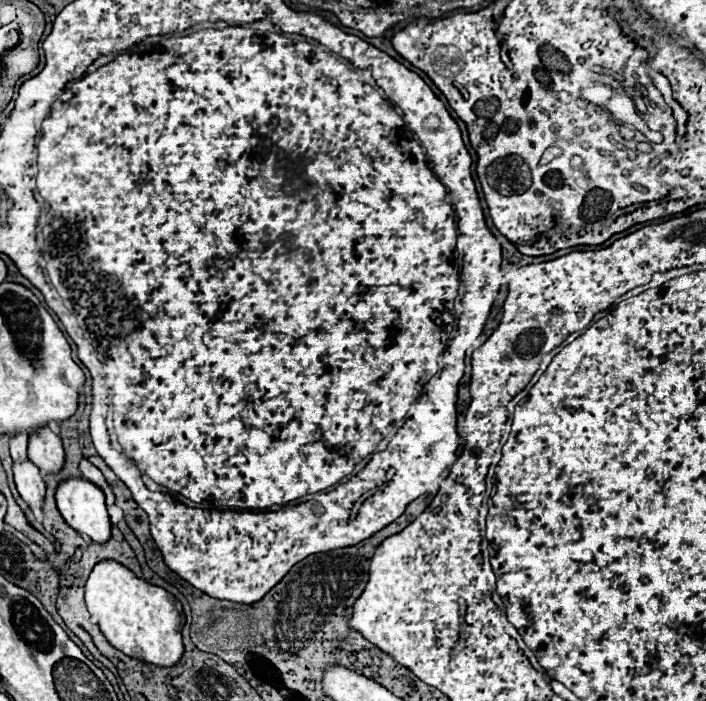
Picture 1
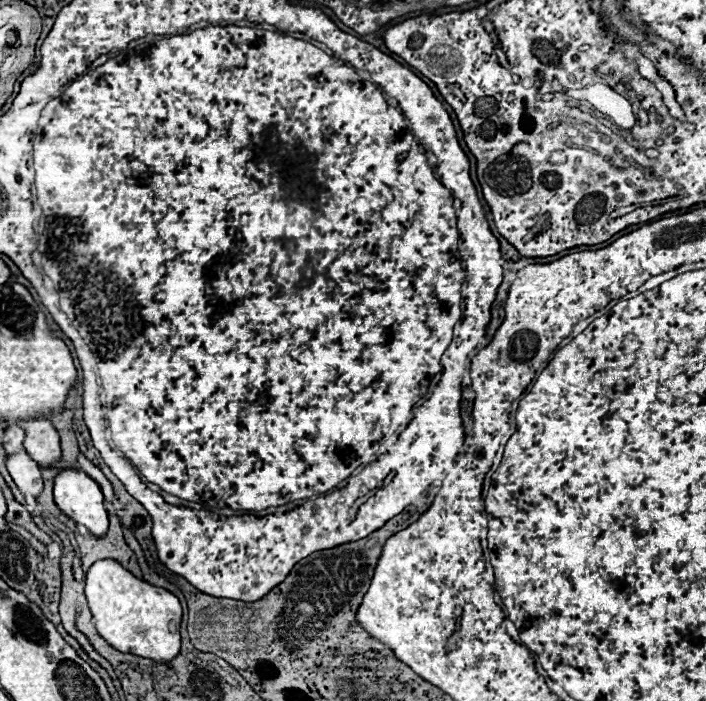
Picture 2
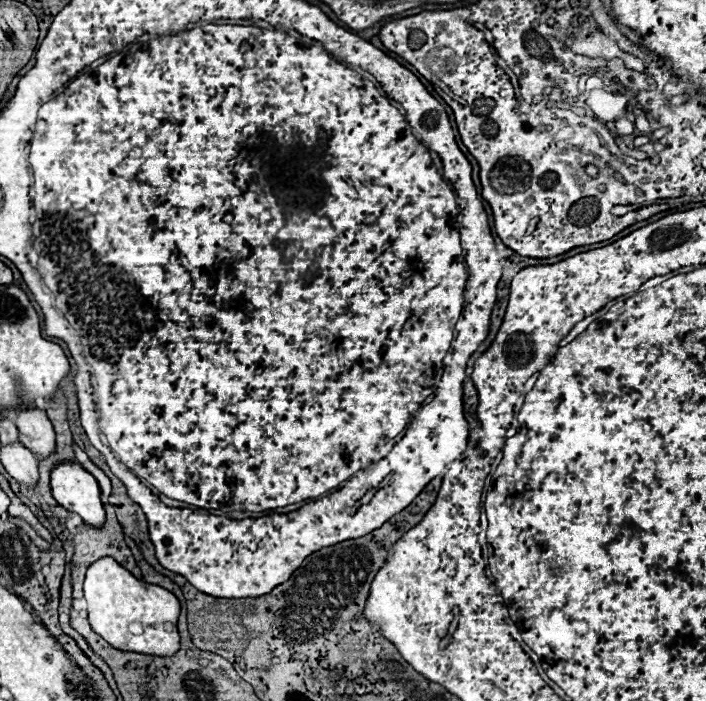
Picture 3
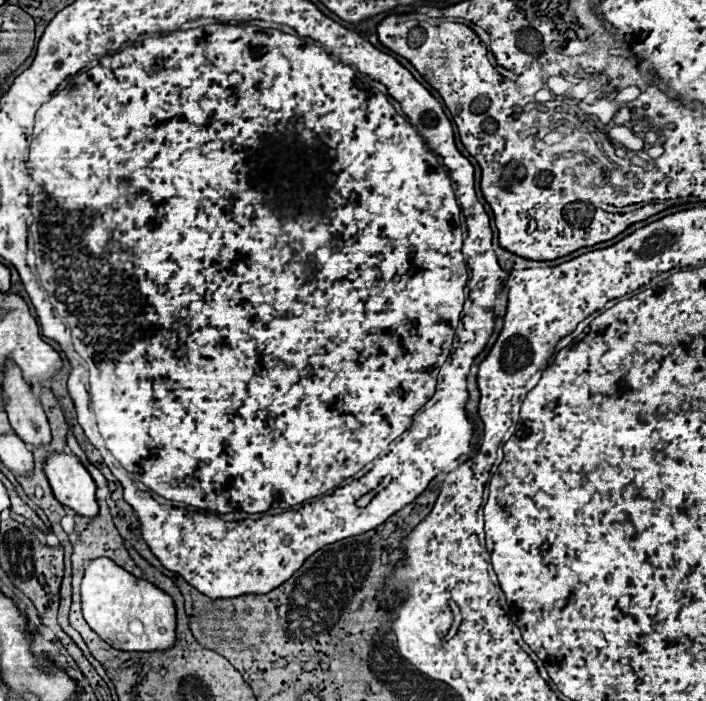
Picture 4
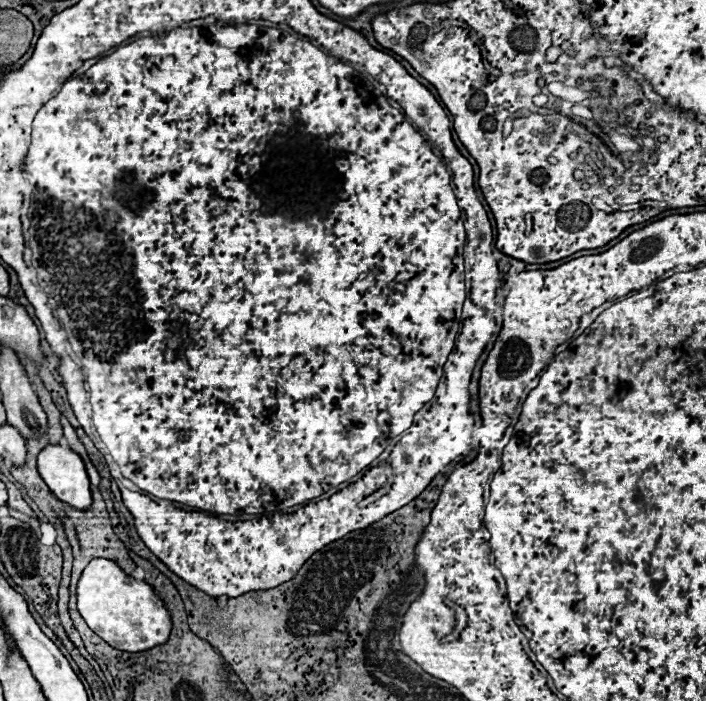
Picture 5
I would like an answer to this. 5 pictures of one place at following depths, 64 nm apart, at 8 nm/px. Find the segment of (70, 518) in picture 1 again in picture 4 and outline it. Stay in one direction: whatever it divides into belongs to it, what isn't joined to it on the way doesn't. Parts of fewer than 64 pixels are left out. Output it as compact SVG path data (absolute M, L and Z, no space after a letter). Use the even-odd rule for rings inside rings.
M52 452L44 470L60 504L72 508L84 518L98 516L100 508L96 502L96 484L76 456Z

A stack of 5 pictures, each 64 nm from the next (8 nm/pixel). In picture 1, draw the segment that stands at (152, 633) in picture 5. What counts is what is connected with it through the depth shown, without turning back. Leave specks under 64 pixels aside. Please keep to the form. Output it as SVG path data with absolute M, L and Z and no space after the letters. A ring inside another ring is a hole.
M98 562L86 582L86 606L98 618L98 626L116 646L130 658L166 668L176 666L184 654L182 644L182 606L160 586L152 586L136 578L128 568L118 562Z

